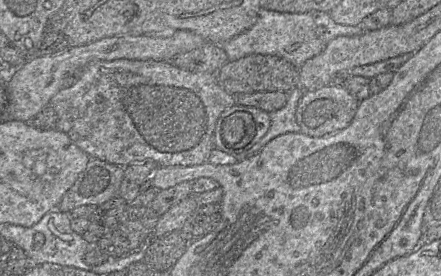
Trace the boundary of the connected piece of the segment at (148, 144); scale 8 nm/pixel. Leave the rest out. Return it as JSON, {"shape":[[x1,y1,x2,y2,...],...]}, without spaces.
{"shape":[[125,58,90,62,83,68,79,80,70,87,61,88,49,103,57,114,57,130,66,133,90,158,121,167,143,160,153,160,160,167,208,162,215,148,217,120,225,109,235,104,235,96,218,84,215,73,191,72,170,61]]}

